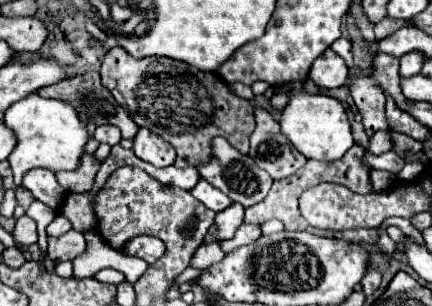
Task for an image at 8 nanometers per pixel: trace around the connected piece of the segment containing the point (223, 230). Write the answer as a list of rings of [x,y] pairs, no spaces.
[[[234,202],[232,206],[224,208],[222,212],[216,214],[216,224],[218,224],[218,236],[212,236],[208,234],[206,236],[206,242],[216,242],[216,238],[232,238],[236,228],[242,224],[242,214],[244,214],[244,208]]]

